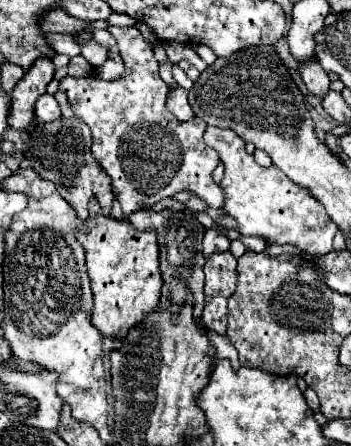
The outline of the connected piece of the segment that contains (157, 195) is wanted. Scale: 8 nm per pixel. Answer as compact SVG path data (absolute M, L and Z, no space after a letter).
M111 26L109 32L115 36L119 44L121 58L127 66L127 78L105 81L95 76L79 78L65 78L59 82L59 90L65 92L73 112L91 128L93 132L93 158L101 164L101 168L111 178L111 188L115 198L119 200L125 214L131 214L139 210L141 206L153 206L155 202L173 196L175 192L187 190L195 192L207 206L219 210L223 214L223 190L213 180L213 170L219 164L219 154L203 142L203 132L207 124L201 118L193 118L189 122L179 122L167 108L167 86L159 76L159 62L153 56L153 46L141 36L141 32L135 26L117 28Z

